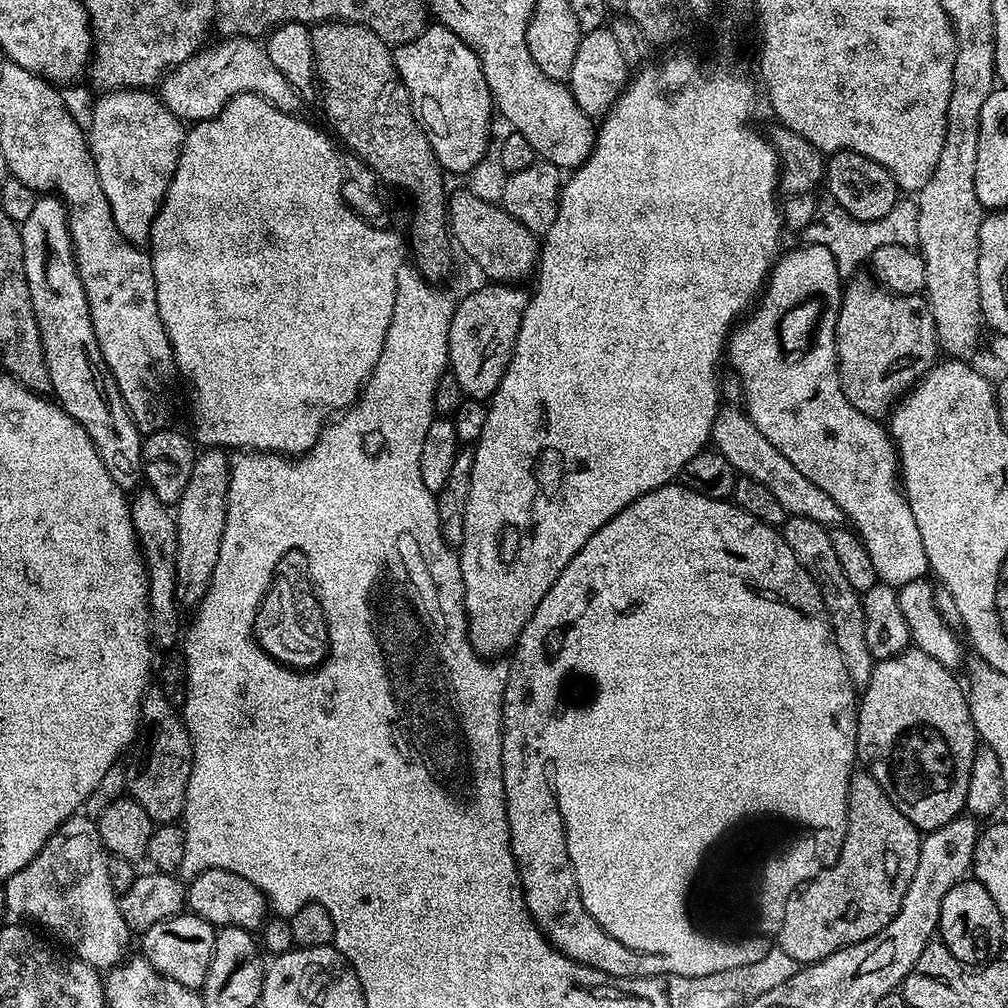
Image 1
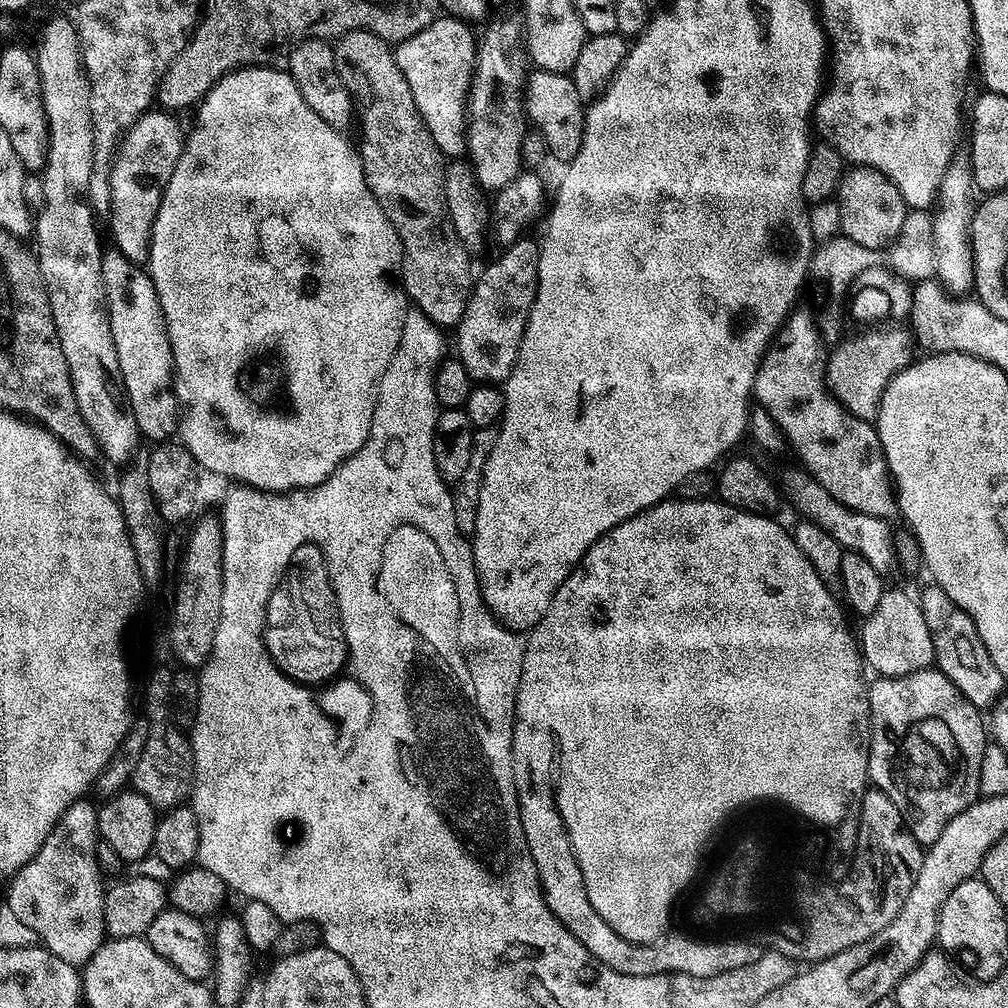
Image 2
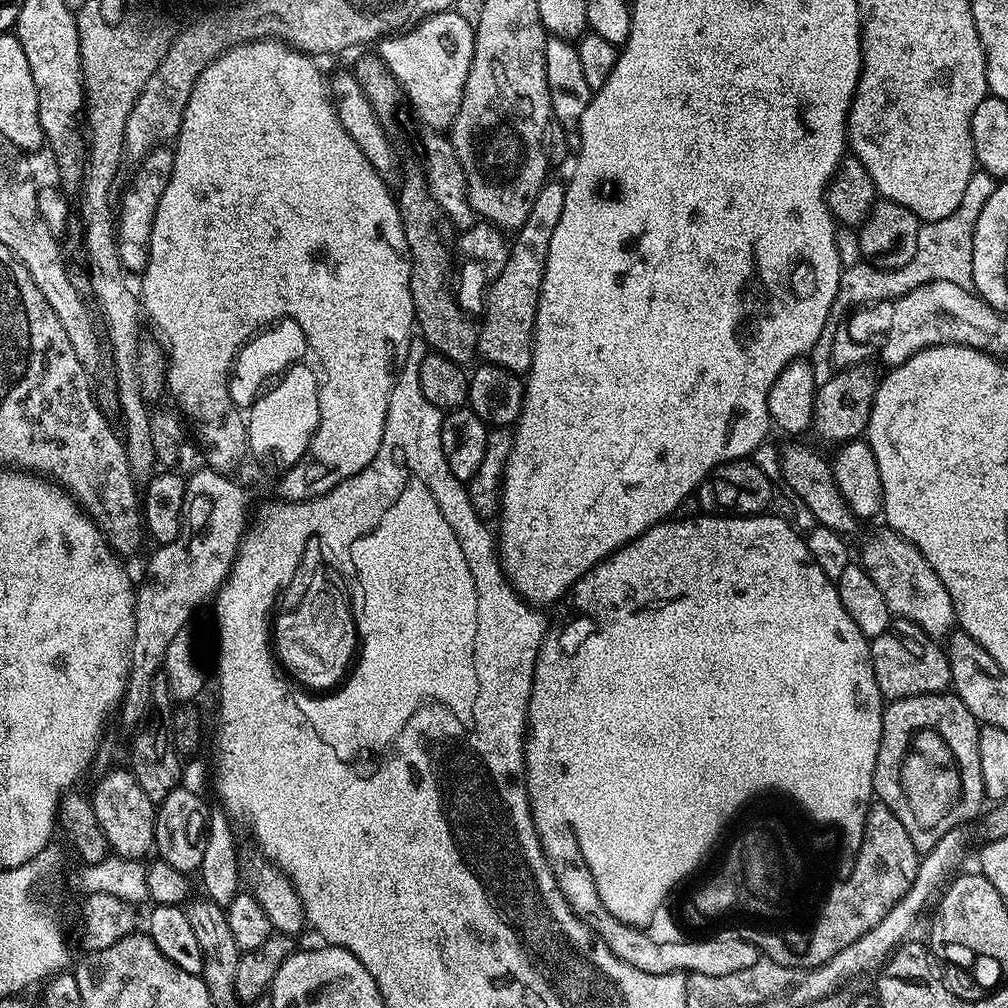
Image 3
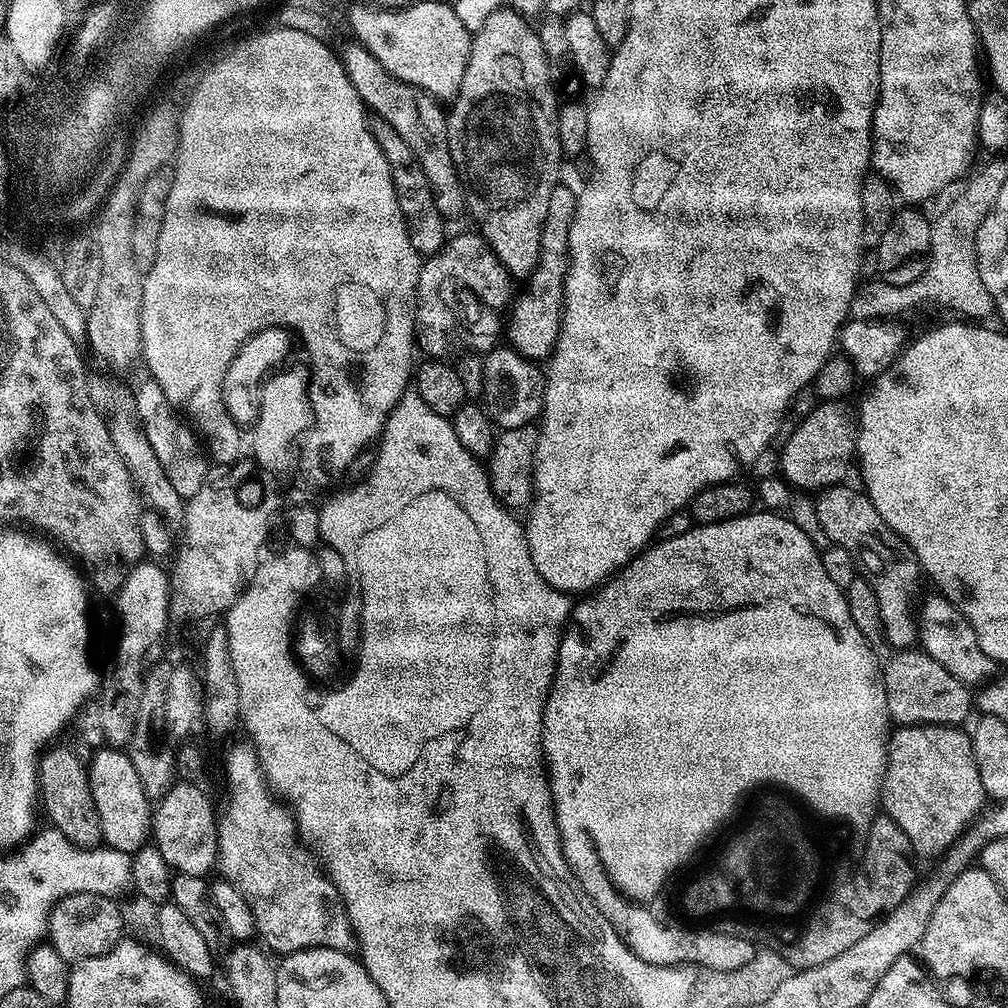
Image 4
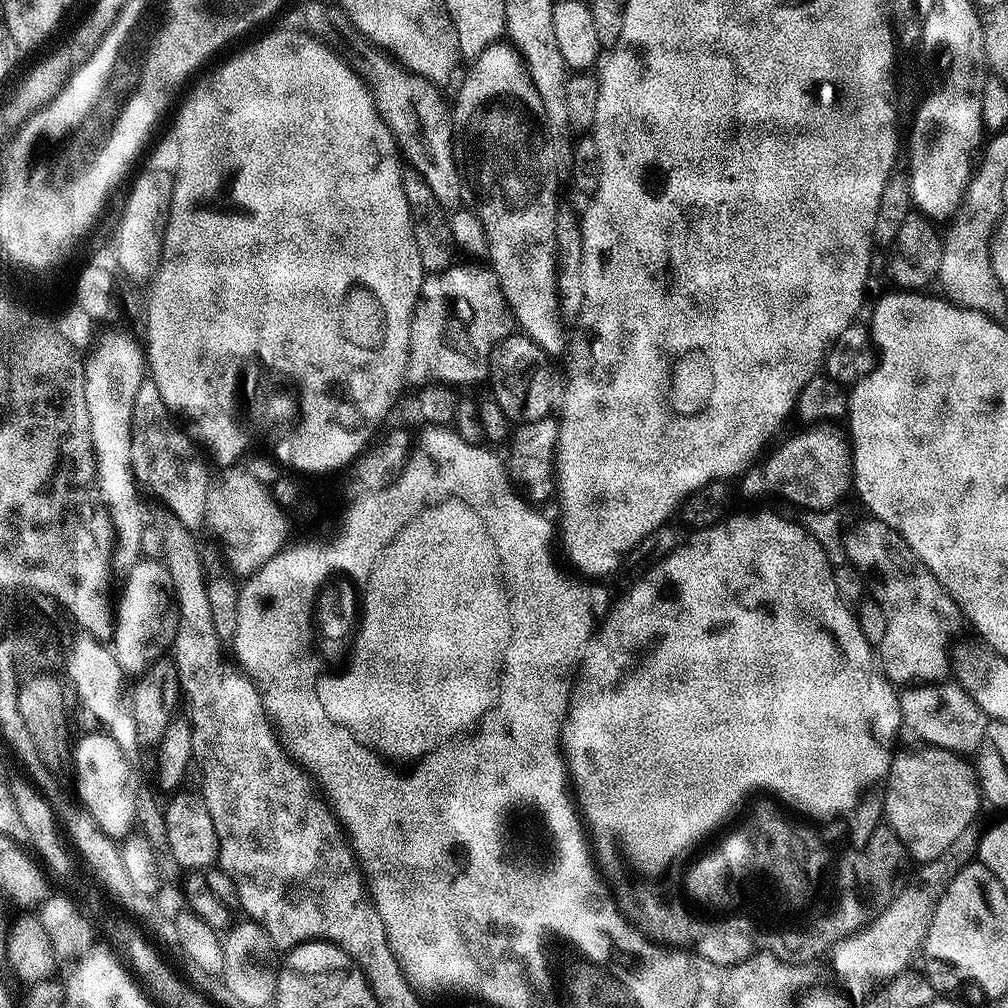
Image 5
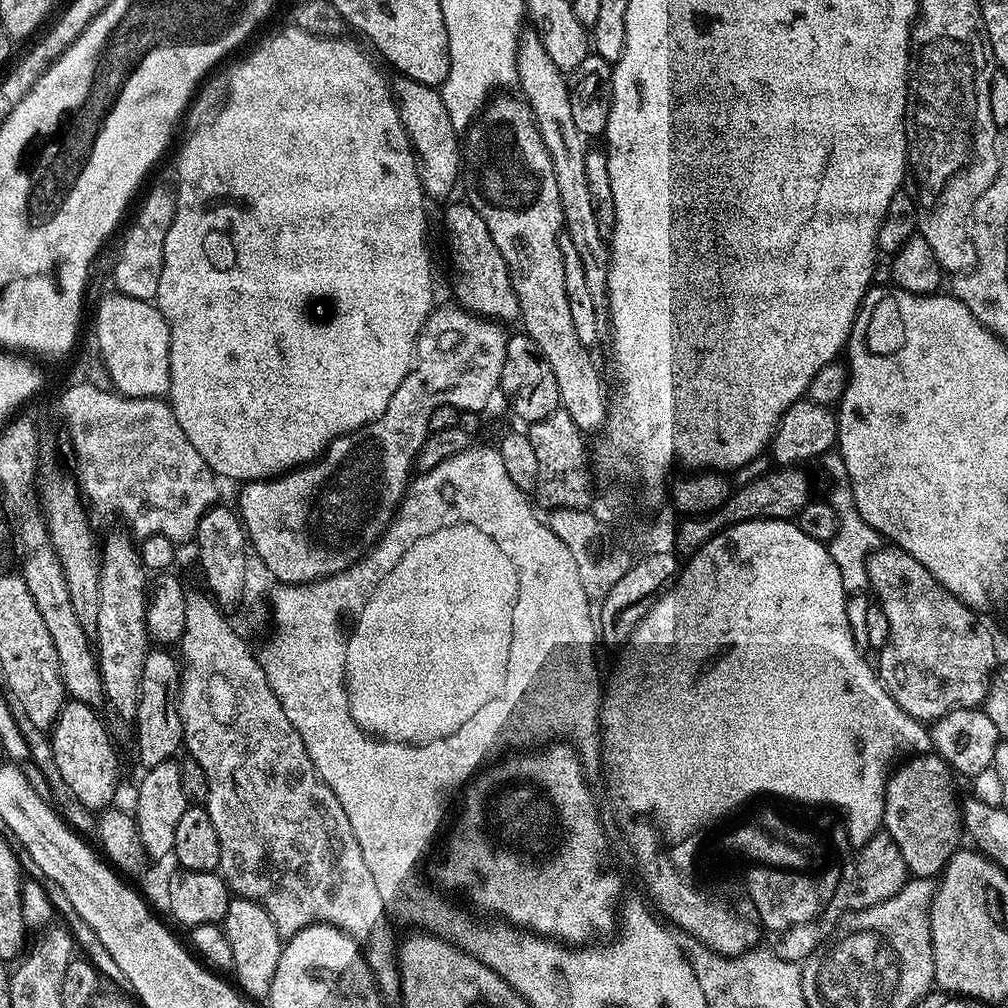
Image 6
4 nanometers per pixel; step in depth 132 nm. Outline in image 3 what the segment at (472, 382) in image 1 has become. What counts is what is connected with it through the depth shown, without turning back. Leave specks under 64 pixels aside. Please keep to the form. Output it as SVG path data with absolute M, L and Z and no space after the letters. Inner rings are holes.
M546 182L542 186L542 190L534 198L534 206L530 206L530 214L526 217L526 222L519 229L517 229L516 241L513 239L511 241L510 247L508 249L508 261L504 267L503 274L498 277L498 279L493 280L487 293L486 293L486 303L484 305L484 311L482 313L482 319L484 319L484 325L481 323L478 328L478 352L481 357L487 363L497 364L502 366L506 370L515 372L517 374L527 374L532 365L532 342L536 335L536 307L539 304L540 291L542 290L542 280L544 278L544 271L546 270L546 258L548 257L548 251L550 250L550 238L554 235L554 226L558 226L558 222L562 218L562 206L566 206L566 187L563 183L552 184L553 182Z

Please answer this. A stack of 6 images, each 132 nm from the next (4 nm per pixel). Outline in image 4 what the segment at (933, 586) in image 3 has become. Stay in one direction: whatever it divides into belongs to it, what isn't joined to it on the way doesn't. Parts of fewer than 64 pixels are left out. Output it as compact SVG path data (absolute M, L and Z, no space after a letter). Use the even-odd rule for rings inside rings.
M933 596L925 606L924 614L920 614L918 618L918 640L922 651L934 658L934 662L938 662L942 670L950 670L950 674L954 674L958 682L980 686L991 681L994 676L992 671L997 671L998 665L989 658L986 650L982 650L982 646L978 646L978 634L974 634L974 626L970 626L967 618L945 596Z

